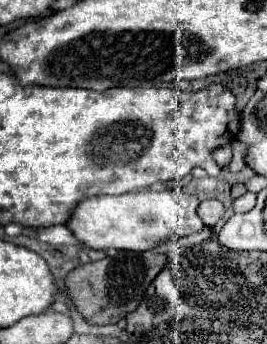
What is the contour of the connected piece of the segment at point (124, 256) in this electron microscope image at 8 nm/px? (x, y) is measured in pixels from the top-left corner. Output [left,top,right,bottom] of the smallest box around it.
[66,249,166,325]

